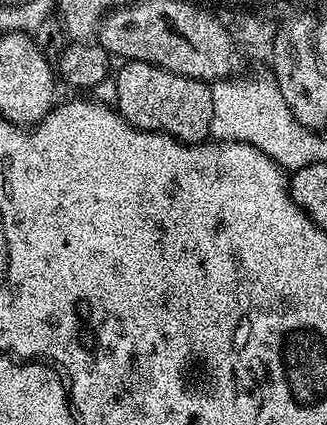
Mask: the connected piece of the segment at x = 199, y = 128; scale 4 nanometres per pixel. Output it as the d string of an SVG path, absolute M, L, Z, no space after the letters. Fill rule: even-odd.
M123 61L114 74L116 109L141 130L161 130L184 143L205 142L212 124L212 92L207 83L168 72L156 64Z

